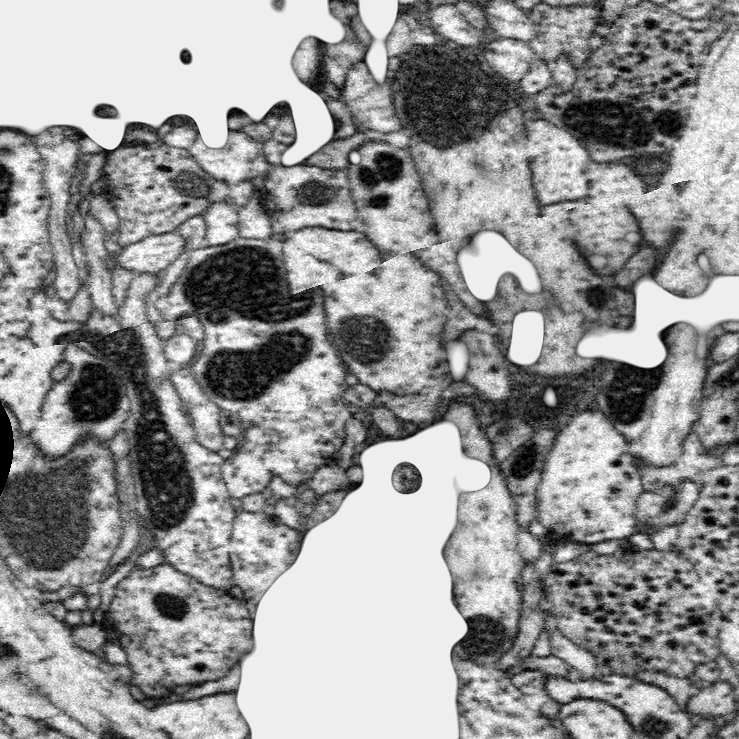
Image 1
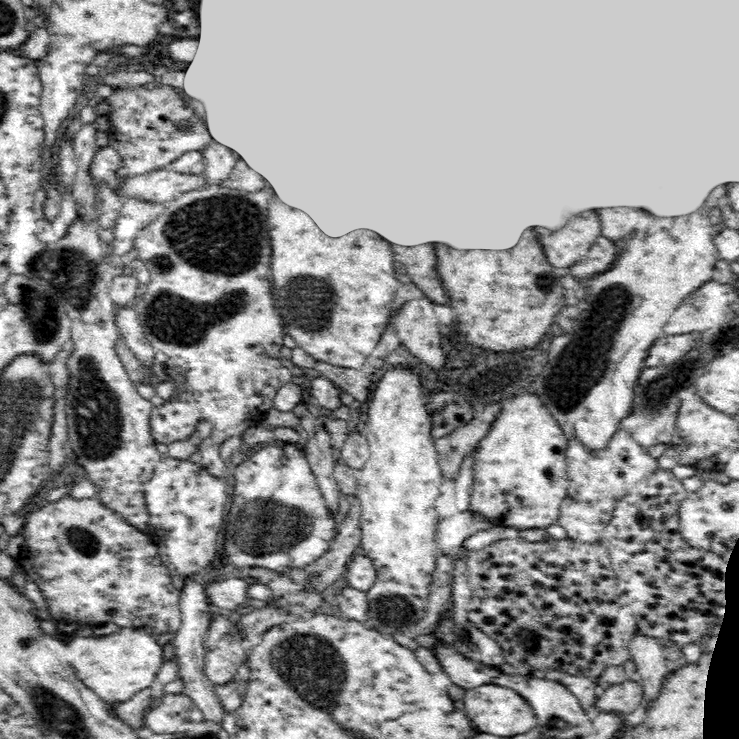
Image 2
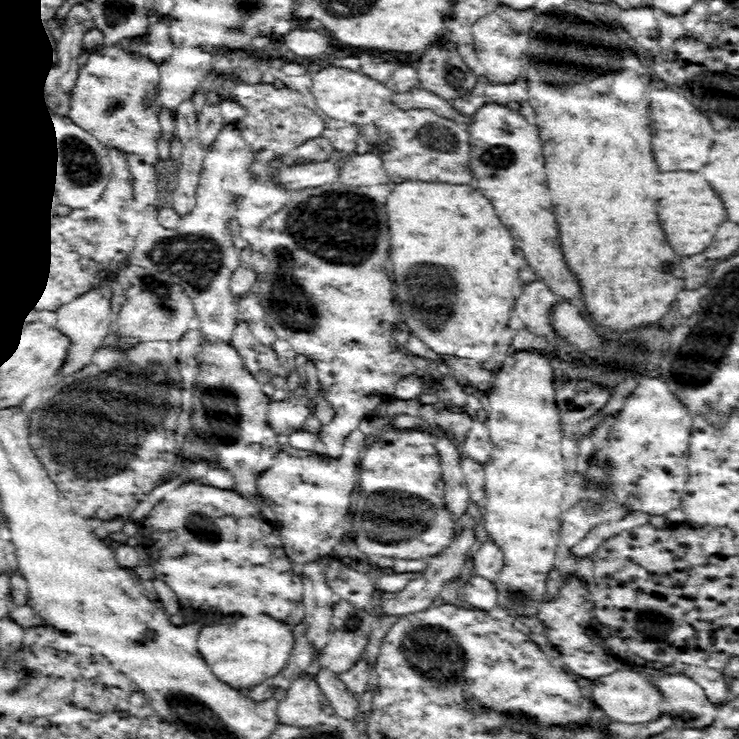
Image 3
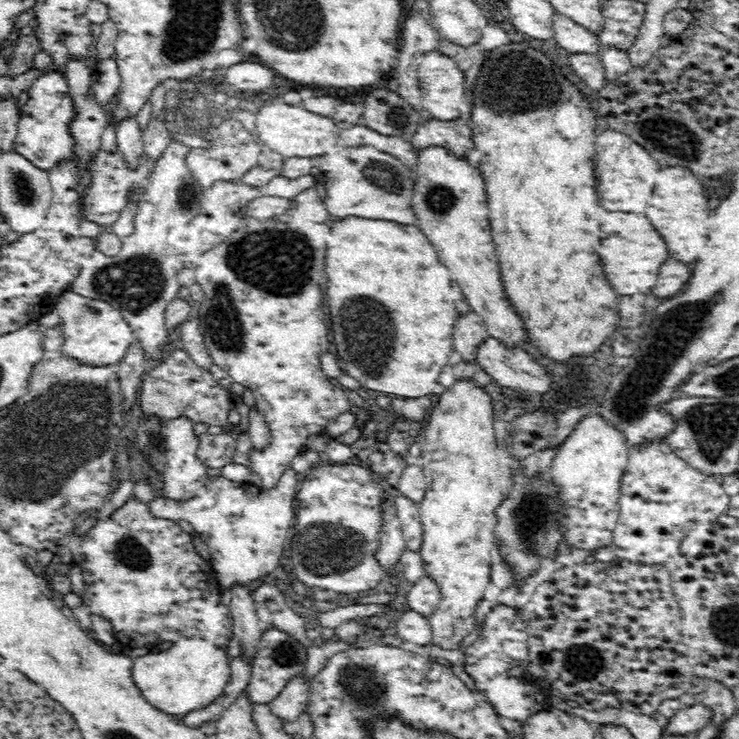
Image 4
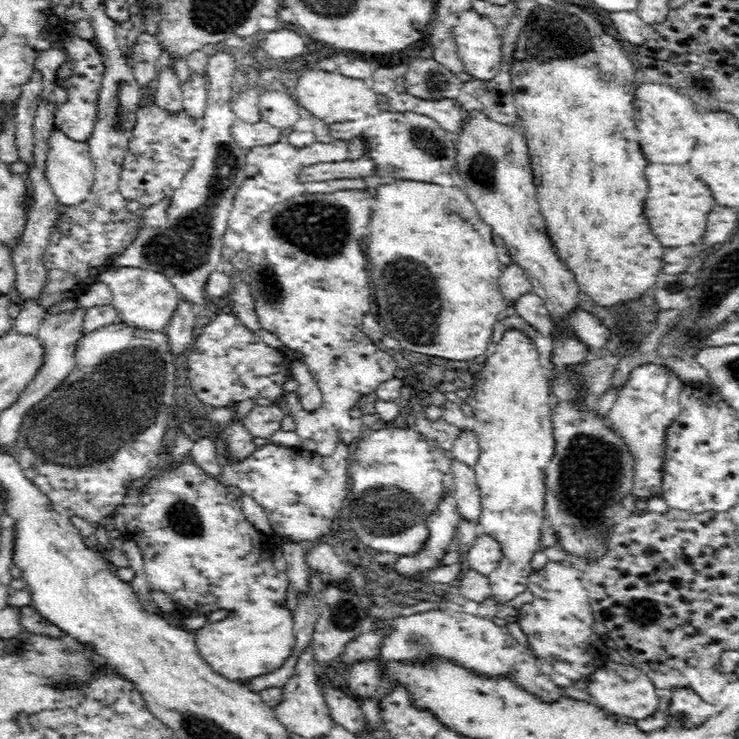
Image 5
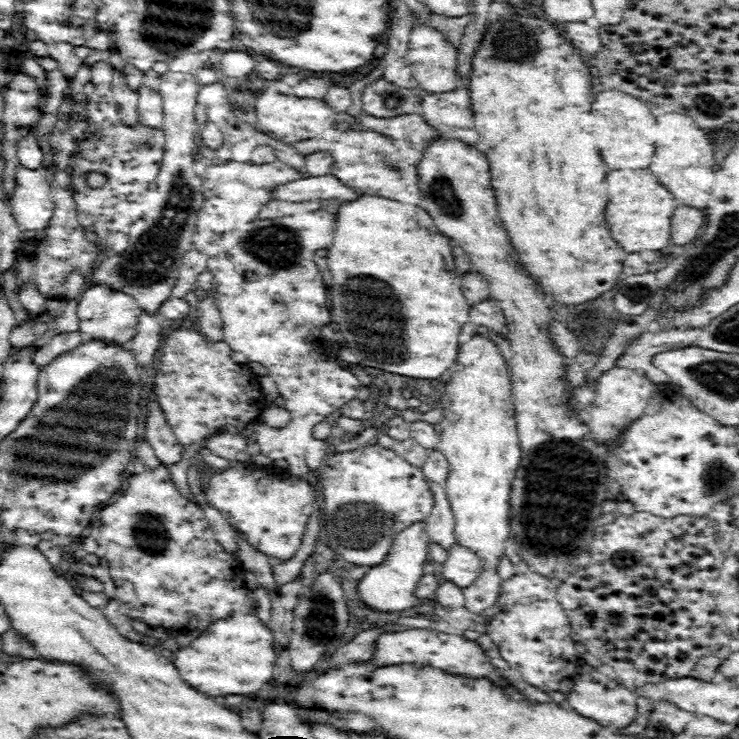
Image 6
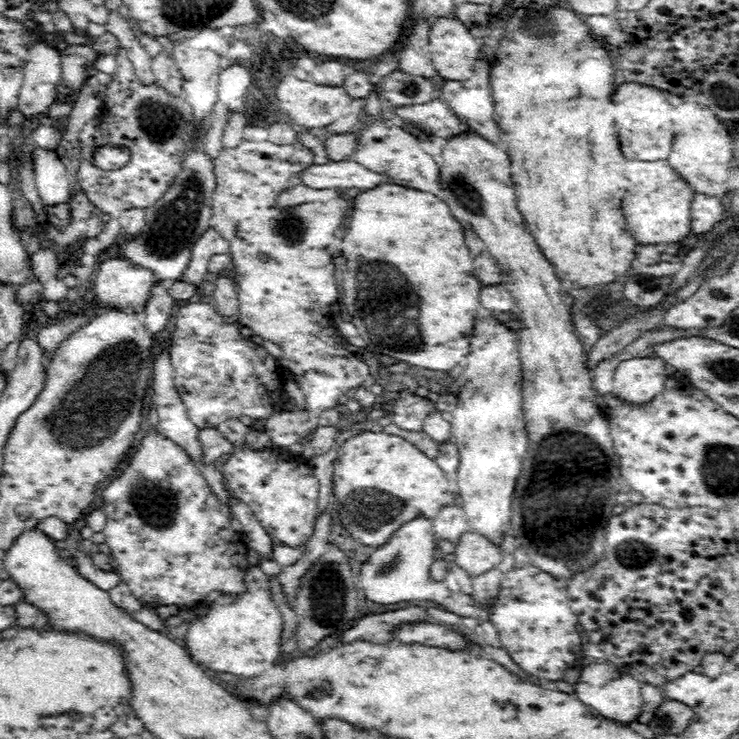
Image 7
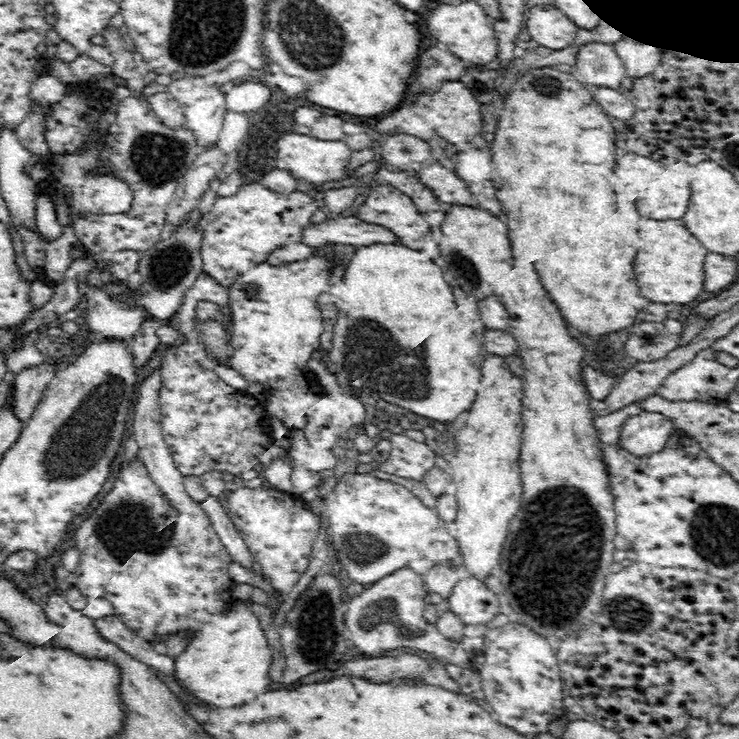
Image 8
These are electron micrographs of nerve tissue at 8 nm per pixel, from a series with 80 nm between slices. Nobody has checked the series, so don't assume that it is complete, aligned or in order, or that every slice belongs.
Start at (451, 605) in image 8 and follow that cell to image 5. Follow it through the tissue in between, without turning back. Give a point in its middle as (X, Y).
(484, 555)

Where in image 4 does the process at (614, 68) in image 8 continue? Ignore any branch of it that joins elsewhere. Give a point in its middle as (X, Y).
(573, 38)

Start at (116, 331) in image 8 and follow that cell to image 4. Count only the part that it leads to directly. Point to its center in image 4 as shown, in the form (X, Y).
(95, 334)

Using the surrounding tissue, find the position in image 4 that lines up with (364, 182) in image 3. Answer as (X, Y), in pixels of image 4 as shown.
(299, 213)

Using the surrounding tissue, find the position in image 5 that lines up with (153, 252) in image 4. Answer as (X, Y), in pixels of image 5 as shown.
(190, 219)

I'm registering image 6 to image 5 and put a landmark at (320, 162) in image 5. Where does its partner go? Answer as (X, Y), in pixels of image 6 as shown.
(272, 178)

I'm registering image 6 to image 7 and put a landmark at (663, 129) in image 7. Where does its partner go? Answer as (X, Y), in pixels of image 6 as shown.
(652, 139)

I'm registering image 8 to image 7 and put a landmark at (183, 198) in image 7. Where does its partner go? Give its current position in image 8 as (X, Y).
(171, 239)

